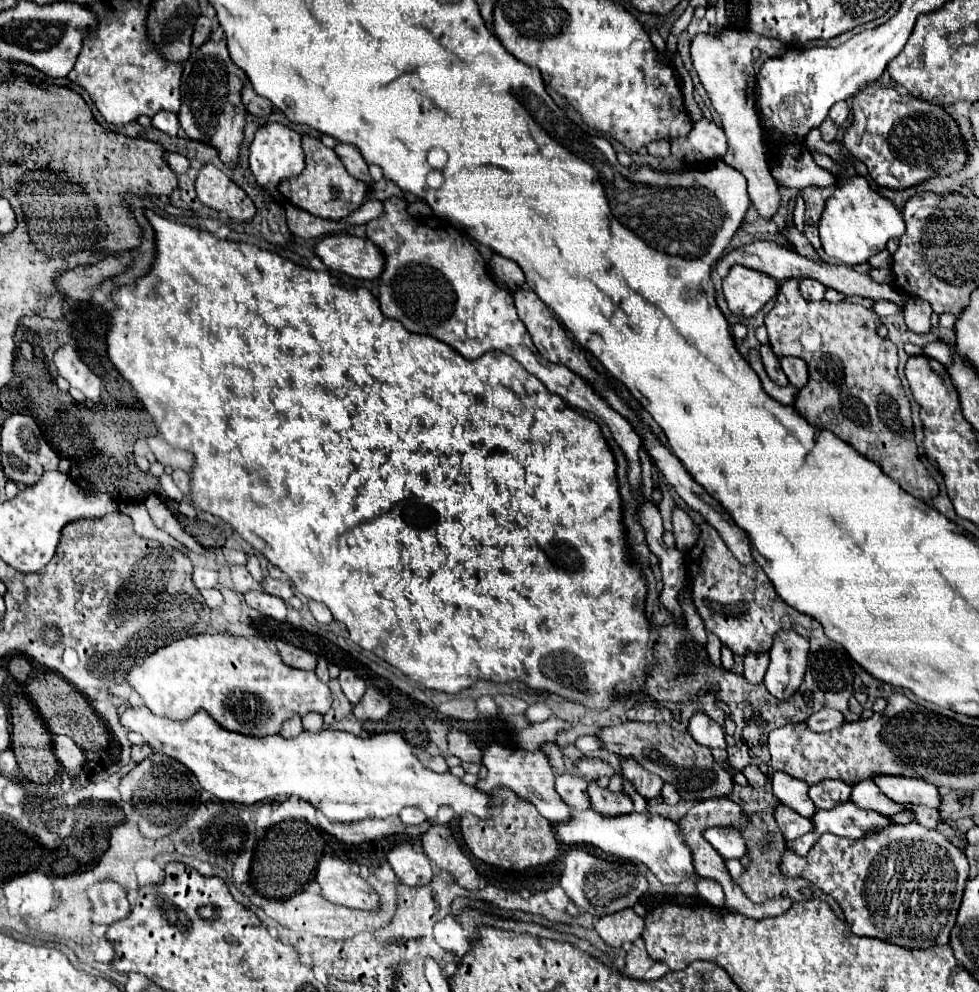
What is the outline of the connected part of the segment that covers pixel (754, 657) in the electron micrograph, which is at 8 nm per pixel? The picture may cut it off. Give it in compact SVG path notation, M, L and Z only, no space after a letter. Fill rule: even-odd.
M750 652L744 656L744 678L752 684L760 684L764 680L766 668L770 664L768 652Z

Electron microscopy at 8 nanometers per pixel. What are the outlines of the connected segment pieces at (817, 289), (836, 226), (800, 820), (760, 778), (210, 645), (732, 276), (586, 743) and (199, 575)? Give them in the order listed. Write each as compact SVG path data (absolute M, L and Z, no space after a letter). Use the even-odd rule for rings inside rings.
M804 278L804 280L800 282L800 292L802 292L804 300L818 302L818 300L824 300L826 286L824 286L824 284L820 284L818 280L808 280L808 278Z
M854 176L850 180L838 180L836 190L832 198L828 198L828 204L820 216L818 230L822 248L830 258L846 266L856 266L868 262L870 256L884 250L890 238L900 238L906 228L896 206L872 190L866 178Z
M780 804L776 808L776 822L778 822L778 828L780 828L780 832L784 834L786 840L796 840L796 838L800 838L800 836L804 836L812 830L810 818L796 814L794 810L790 810L784 804Z
M754 764L744 768L744 776L750 780L752 786L766 786L766 782L768 782L768 776L758 766L754 766Z
M226 632L188 636L184 640L176 640L156 650L152 656L146 658L142 666L134 666L130 670L128 682L146 700L146 706L158 716L168 716L170 720L184 720L194 716L198 710L206 710L222 728L246 736L280 734L282 722L286 722L294 714L298 716L306 716L308 712L326 714L332 704L328 686L322 684L314 672L294 670L282 664L282 658L276 650L273 639L257 636L244 638Z
M732 266L728 276L722 280L728 308L736 316L754 316L776 296L778 284L776 278L744 266Z
M580 736L576 742L574 742L574 746L580 750L580 752L594 752L594 750L600 750L600 746L598 746L598 742L596 742L596 738L592 738L592 736Z
M194 568L194 584L202 590L202 588L214 588L218 584L218 574L214 570L206 570L206 568Z

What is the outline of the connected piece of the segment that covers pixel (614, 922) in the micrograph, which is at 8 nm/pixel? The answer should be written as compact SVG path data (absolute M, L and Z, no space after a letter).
M624 908L620 912L602 916L594 924L594 930L600 934L600 938L608 946L620 948L620 946L624 946L628 942L634 942L636 938L642 936L644 920L632 908Z

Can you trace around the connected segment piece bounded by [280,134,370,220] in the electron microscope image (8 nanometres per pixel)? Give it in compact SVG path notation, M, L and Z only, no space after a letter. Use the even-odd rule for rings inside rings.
M308 134L302 136L302 148L304 148L304 162L306 162L304 172L300 172L302 176L292 176L280 182L282 198L326 220L340 220L348 216L350 212L354 212L362 204L362 200L368 196L370 186L350 176L344 164L340 162L340 158L336 156L336 152L332 148L326 148L318 138L312 138Z

